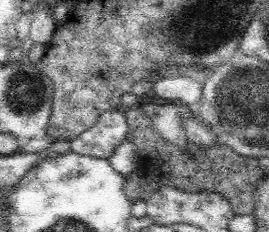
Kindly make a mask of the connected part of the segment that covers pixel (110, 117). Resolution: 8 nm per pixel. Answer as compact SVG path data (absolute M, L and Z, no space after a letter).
M124 108L106 111L98 121L71 141L71 150L80 155L107 159L127 139L127 119Z

